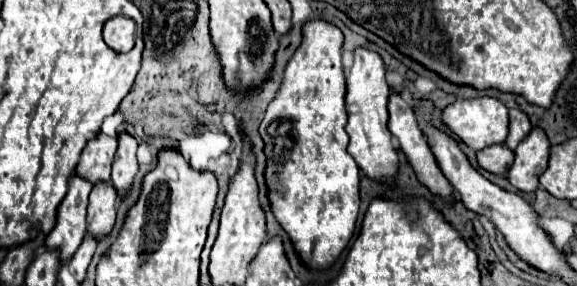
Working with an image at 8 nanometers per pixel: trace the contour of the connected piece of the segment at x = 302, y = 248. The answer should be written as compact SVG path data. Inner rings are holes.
M311 19L303 23L303 41L291 59L285 65L283 81L267 107L267 115L259 127L259 133L265 141L265 155L267 155L267 187L269 187L269 201L277 221L289 233L295 251L301 259L317 269L329 267L339 253L347 247L353 231L355 221L359 215L359 165L349 155L347 145L349 137L345 131L347 111L345 111L345 71L341 63L341 47L343 47L343 33L339 27L327 23L325 19ZM275 119L291 119L291 135L295 137L291 149L283 149L281 155L275 155L275 145L269 135L269 125Z

